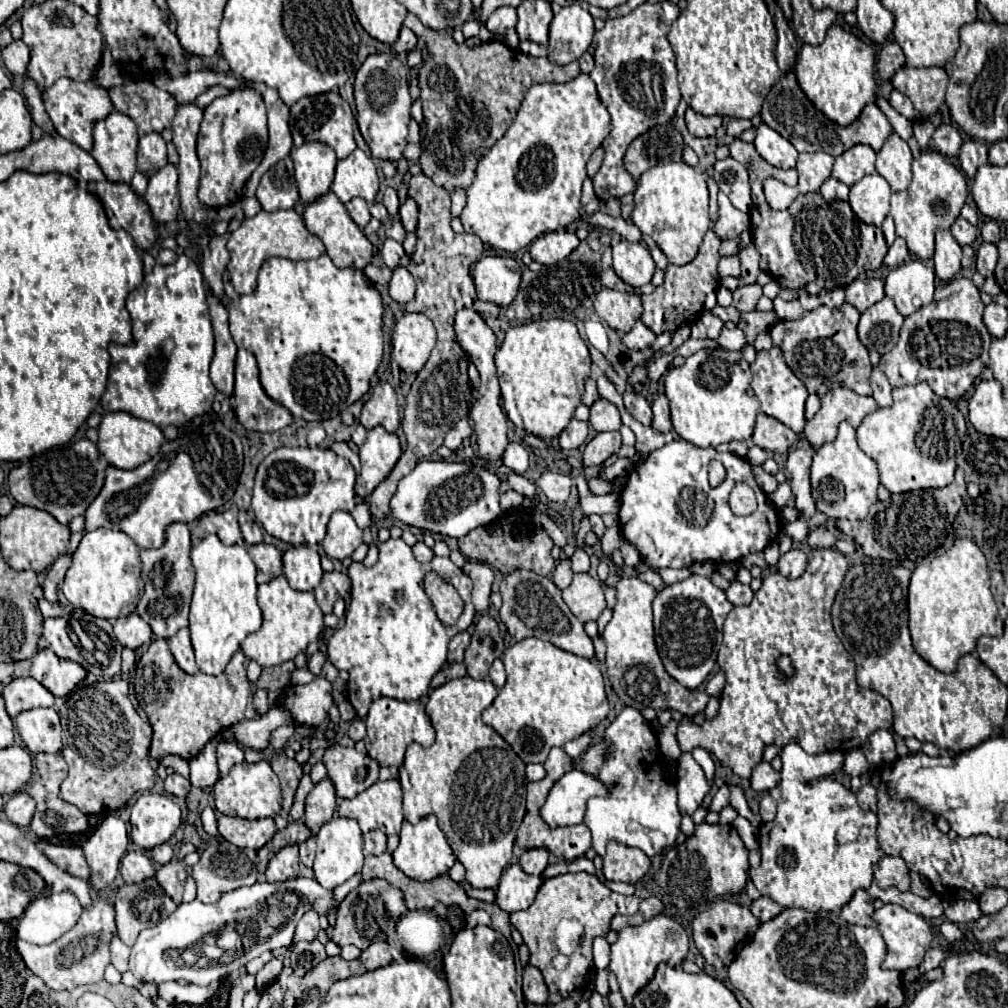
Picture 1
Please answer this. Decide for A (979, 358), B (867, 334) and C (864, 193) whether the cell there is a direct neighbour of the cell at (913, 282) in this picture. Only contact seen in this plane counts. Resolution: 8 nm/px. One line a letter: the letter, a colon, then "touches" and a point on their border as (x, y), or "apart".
A: touches (924, 305)
B: touches (895, 305)
C: apart

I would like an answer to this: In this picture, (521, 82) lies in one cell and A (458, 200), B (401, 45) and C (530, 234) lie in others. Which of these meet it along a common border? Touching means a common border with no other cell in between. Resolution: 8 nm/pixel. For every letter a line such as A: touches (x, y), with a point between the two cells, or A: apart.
A: touches (457, 189)
B: touches (411, 30)
C: touches (513, 119)

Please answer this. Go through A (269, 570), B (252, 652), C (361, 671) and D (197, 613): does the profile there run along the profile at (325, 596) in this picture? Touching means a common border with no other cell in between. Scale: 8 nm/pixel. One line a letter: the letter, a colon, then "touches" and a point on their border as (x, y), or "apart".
A: apart
B: touches (316, 602)
C: touches (349, 584)
D: apart

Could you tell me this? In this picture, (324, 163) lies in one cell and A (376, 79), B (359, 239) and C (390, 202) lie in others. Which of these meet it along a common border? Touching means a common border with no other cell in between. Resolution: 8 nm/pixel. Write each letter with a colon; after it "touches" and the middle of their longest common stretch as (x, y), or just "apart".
A: apart
B: touches (317, 197)
C: apart

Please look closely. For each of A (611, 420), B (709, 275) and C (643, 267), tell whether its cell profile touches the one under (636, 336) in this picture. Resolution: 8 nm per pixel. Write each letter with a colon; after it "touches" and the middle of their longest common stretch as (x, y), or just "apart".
A: apart
B: touches (647, 327)
C: apart

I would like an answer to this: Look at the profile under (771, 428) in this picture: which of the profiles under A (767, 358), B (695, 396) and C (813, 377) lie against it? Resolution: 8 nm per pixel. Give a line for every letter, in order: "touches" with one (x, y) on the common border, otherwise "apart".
A: touches (781, 422)
B: touches (754, 425)
C: apart

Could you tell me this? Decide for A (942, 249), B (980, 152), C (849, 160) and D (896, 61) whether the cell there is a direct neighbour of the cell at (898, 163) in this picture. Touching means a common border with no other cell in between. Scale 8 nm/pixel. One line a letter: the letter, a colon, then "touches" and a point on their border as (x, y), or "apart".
A: apart
B: apart
C: touches (874, 163)
D: apart

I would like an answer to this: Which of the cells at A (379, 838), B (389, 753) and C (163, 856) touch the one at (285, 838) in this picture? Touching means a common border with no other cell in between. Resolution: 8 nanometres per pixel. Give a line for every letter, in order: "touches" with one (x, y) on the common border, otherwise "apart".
A: apart
B: apart
C: apart

